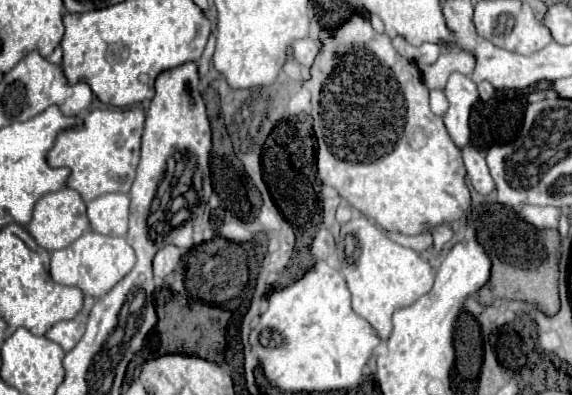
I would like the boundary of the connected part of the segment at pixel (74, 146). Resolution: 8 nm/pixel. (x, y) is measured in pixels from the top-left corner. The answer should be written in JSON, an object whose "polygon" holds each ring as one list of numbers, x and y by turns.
{"polygon":[[96,109,82,117,82,127,68,127,58,133,54,147,48,151,48,165,54,169,68,167,70,177,66,187,80,193,82,201,88,203,104,193,128,193,132,181,136,177,136,167,140,161,140,137,144,127,144,111,142,109]]}

